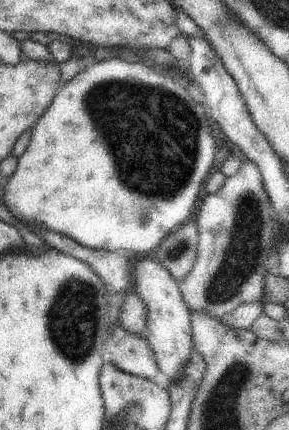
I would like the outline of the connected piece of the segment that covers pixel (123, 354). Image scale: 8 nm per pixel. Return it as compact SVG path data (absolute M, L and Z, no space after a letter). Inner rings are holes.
M117 322L111 338L105 340L105 363L115 363L117 367L132 375L153 379L159 374L155 353L149 343L120 327Z

